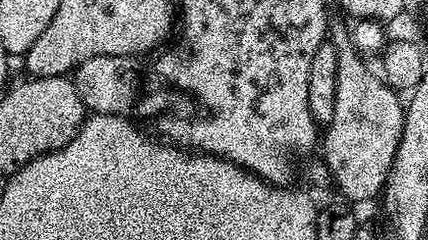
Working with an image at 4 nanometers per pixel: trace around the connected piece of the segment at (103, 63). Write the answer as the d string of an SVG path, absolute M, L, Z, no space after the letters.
M122 55L121 57L89 57L89 61L79 64L73 72L73 82L77 93L81 97L84 108L97 115L130 116L134 109L139 115L159 115L167 111L175 103L176 92L151 91L139 99L139 71L135 68L134 58Z

